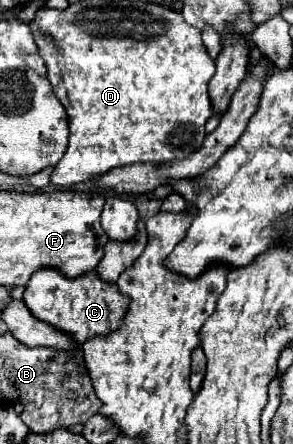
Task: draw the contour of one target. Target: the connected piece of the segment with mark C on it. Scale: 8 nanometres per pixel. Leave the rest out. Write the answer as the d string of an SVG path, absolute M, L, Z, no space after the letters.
M55 268L37 270L25 288L23 300L37 320L59 328L59 332L75 336L77 344L85 344L95 336L107 336L115 332L115 328L123 324L123 316L127 314L129 306L129 300L119 294L117 284L103 282L97 272L69 280Z

